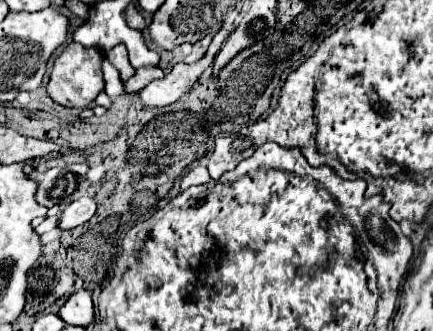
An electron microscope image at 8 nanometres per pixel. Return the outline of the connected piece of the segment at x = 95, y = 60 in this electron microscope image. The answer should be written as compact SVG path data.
M66 43L64 51L56 57L54 67L48 77L46 93L50 99L62 107L78 107L84 109L86 105L94 103L98 93L104 91L104 79L102 79L102 55L90 47L82 47L78 43Z

